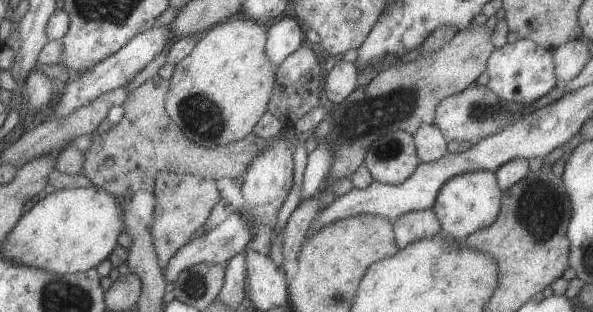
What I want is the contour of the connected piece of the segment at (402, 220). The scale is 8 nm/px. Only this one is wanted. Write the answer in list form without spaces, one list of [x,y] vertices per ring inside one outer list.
[[[431,208],[397,216],[391,220],[391,225],[398,249],[441,231],[440,223]]]

